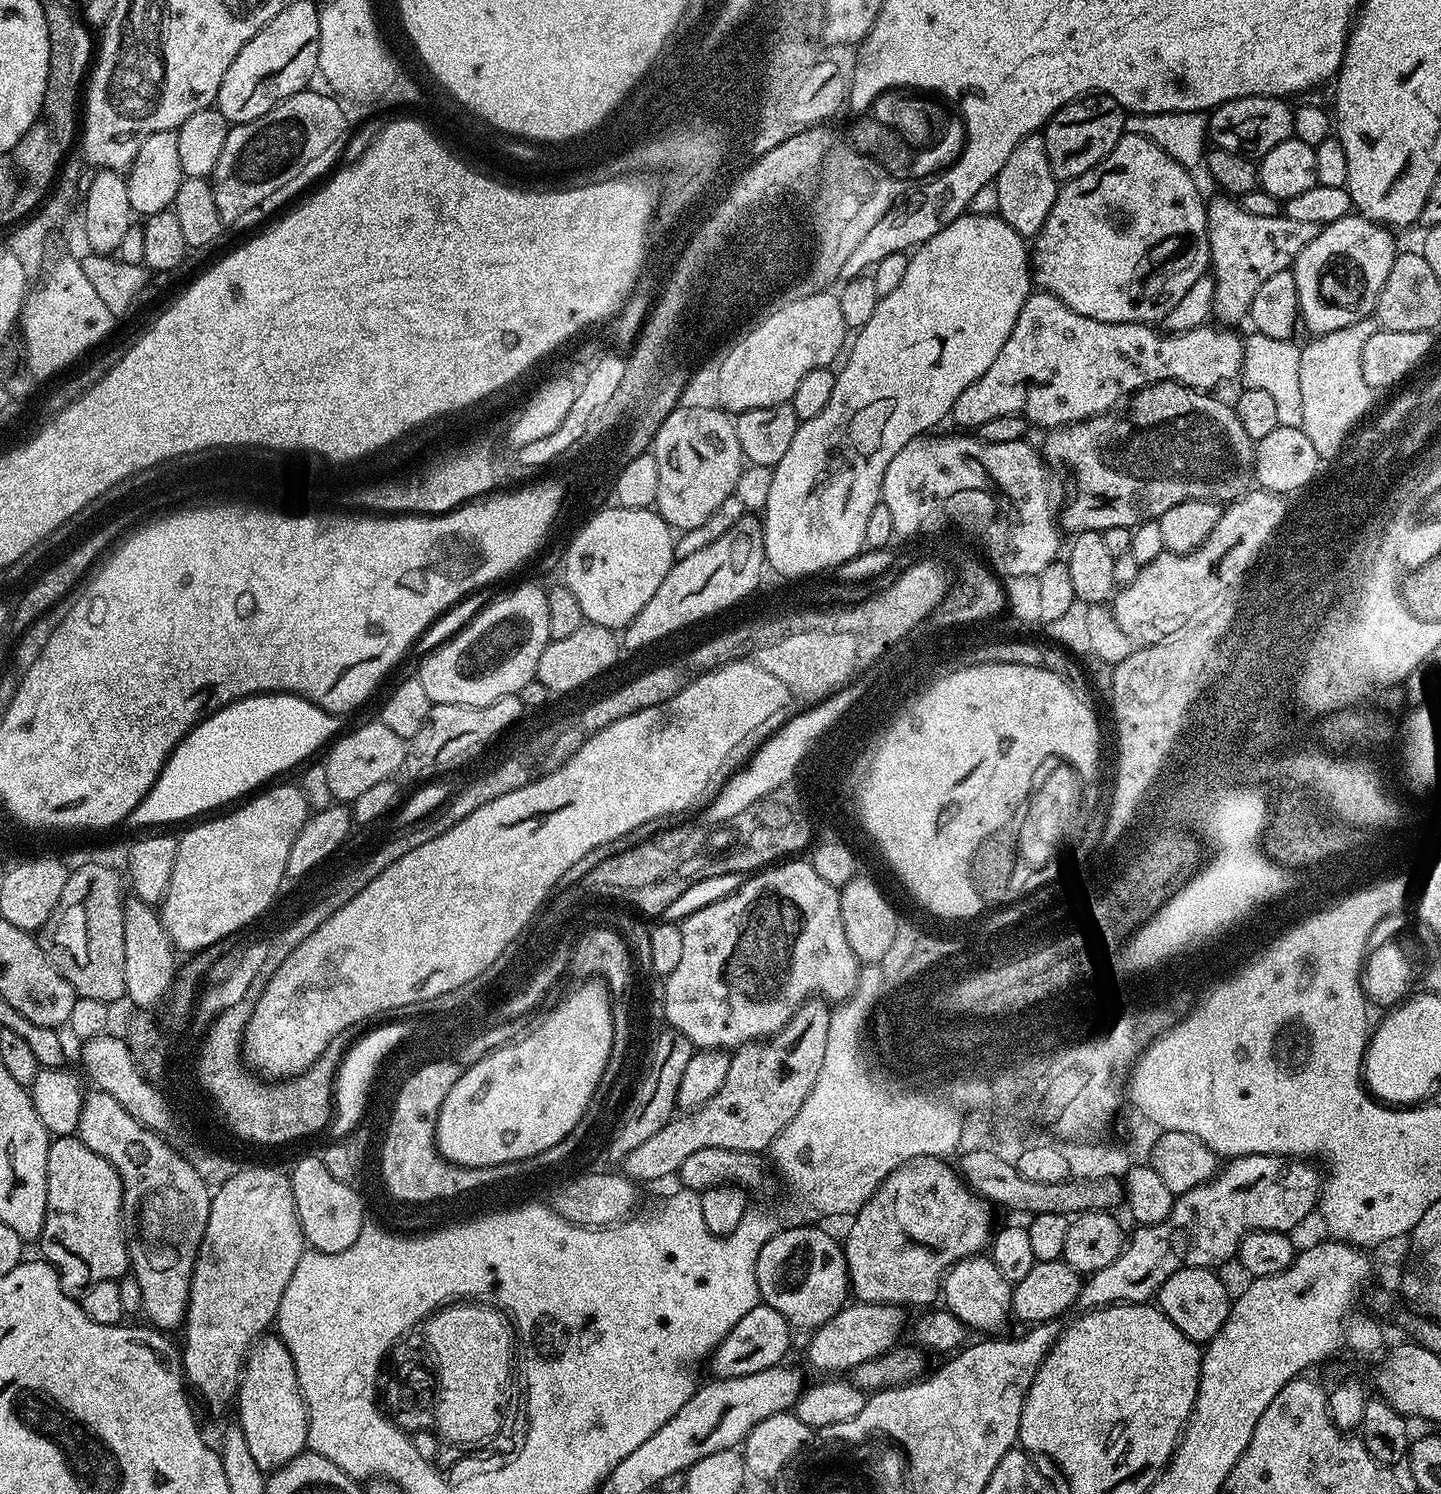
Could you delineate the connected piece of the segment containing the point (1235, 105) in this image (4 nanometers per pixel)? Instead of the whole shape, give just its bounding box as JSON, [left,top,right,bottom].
[1208,96,1293,158]

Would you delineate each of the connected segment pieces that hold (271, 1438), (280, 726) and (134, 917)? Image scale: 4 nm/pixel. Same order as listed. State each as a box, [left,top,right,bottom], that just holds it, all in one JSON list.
[[238,1335,308,1473],[127,694,341,828],[124,898,178,1006]]

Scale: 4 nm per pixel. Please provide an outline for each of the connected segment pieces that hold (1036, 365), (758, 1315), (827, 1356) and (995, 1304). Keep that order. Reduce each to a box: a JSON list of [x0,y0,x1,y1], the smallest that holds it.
[[950,290,1244,430],[710,1303,792,1380],[806,1303,905,1374],[942,1254,1013,1334]]

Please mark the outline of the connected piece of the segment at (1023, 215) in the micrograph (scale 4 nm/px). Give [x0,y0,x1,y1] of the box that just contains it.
[994,134,1058,238]

